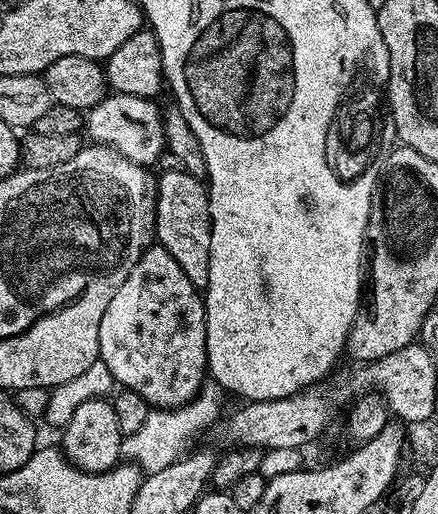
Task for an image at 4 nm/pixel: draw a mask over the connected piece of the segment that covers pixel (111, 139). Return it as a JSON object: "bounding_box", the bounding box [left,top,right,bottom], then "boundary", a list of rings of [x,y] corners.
{"bounding_box":[86,93,165,168],"boundary":[[[109,93],[94,109],[86,114],[86,134],[93,143],[111,146],[131,162],[148,168],[152,161],[161,153],[165,153],[164,115],[161,107],[151,98],[130,96],[129,94]]]}

